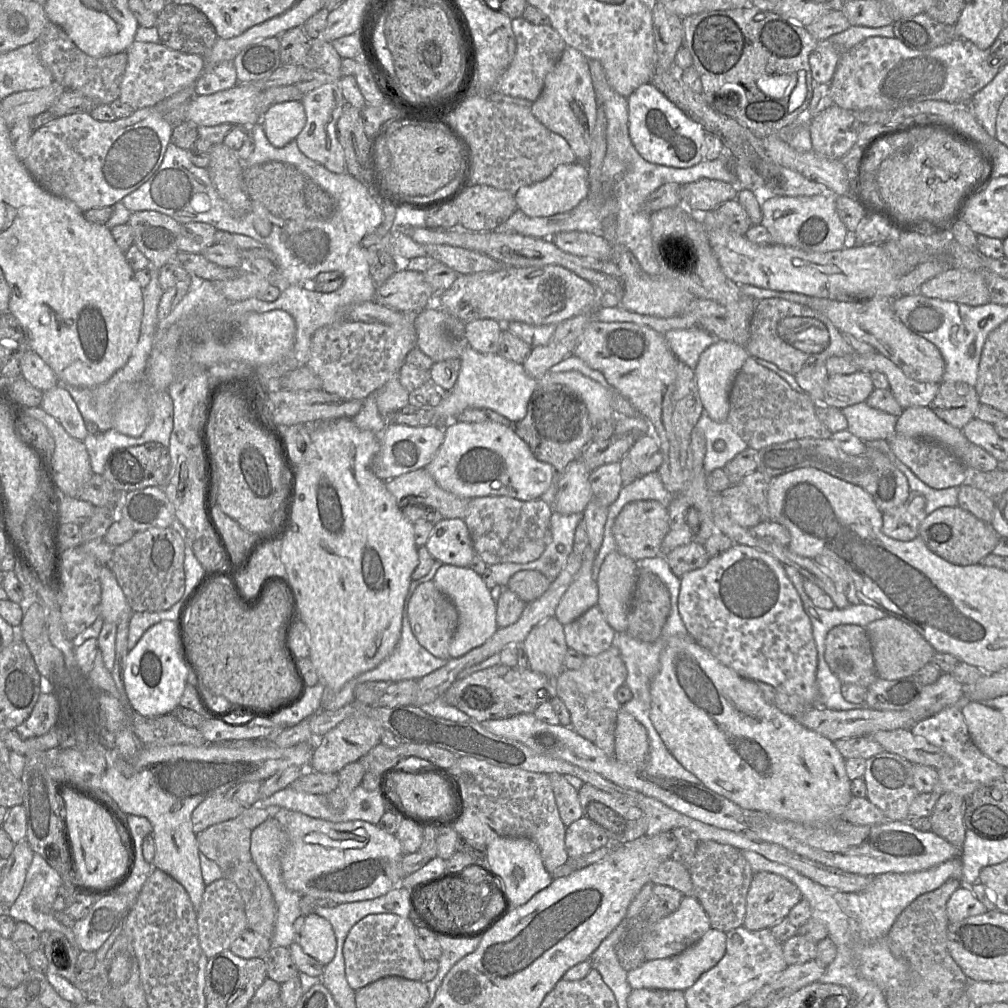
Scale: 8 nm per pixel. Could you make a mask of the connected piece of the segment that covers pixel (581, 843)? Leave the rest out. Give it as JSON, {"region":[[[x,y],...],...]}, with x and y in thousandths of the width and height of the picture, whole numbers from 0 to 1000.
{"region":[[[576,811],[562,820],[561,842],[564,851],[572,851],[606,837],[602,828]]]}

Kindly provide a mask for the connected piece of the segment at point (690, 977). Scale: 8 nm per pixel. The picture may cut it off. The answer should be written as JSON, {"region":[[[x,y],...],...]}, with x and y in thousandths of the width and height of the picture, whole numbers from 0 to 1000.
{"region":[[[703,922],[690,936],[676,945],[658,951],[640,952],[635,958],[623,964],[622,973],[627,981],[662,981],[680,983],[693,969],[708,959],[719,947],[720,926]]]}

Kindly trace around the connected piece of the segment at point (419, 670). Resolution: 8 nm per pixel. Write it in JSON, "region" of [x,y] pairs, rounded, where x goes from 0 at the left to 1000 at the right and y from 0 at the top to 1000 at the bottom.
{"region":[[[403,593],[400,612],[399,612],[398,631],[392,644],[383,654],[381,654],[372,663],[366,666],[363,666],[353,671],[352,673],[350,673],[353,675],[354,680],[363,676],[394,677],[394,676],[406,675],[406,674],[416,675],[417,673],[429,668],[430,666],[443,659],[445,654],[437,654],[430,651],[421,642],[419,642],[414,636],[414,634],[412,633],[408,625],[408,621],[407,621],[405,610],[404,610],[405,597],[406,596],[404,596],[404,593]]]}

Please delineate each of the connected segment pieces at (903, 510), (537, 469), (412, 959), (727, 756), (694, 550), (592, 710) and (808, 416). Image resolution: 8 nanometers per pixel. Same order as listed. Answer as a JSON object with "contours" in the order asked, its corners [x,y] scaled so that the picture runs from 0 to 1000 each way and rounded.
{"contours":[[[[899,501],[876,508],[876,529],[888,536],[904,537],[911,533],[913,517],[904,511]]],[[[450,418],[440,425],[440,438],[422,465],[441,487],[452,492],[472,493],[500,491],[519,497],[531,496],[544,485],[551,467],[547,460],[532,455],[524,440],[512,431],[509,424],[491,419]]],[[[389,906],[367,907],[346,924],[340,938],[342,968],[346,978],[355,982],[377,970],[396,968],[419,972],[421,951],[413,938],[413,920],[407,911]]],[[[685,630],[668,631],[661,637],[655,648],[654,665],[645,680],[645,689],[645,713],[663,745],[681,764],[688,768],[703,783],[738,803],[757,805],[774,813],[804,818],[815,818],[835,811],[845,791],[844,774],[838,763],[839,753],[827,737],[823,733],[798,721],[788,711],[777,707],[763,697],[749,676],[734,671],[728,665],[716,659],[702,645],[690,638]]],[[[687,537],[661,549],[660,554],[666,566],[675,573],[682,567],[698,563],[704,553],[696,540]]],[[[609,640],[602,645],[588,651],[581,651],[579,657],[573,664],[559,664],[551,673],[553,691],[555,691],[566,710],[566,721],[573,728],[595,742],[602,750],[609,751],[610,722],[612,708],[616,698],[611,693],[611,686],[620,679],[622,664],[617,655],[615,646]]],[[[743,353],[730,371],[723,390],[723,409],[720,418],[727,424],[742,443],[754,446],[758,443],[781,438],[788,436],[810,435],[821,436],[825,430],[809,411],[808,397],[798,389],[790,389],[769,369],[750,360]]]]}

